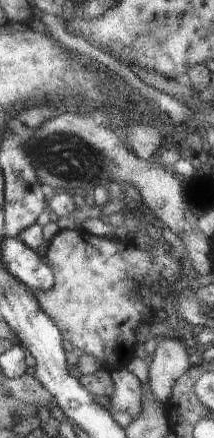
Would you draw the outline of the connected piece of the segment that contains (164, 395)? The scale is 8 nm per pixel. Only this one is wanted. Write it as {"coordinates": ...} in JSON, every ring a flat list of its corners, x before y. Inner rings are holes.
{"coordinates":[[159,338,159,346,150,364,150,388,162,403,172,400,178,378,186,376,192,368,188,346,178,339]]}

